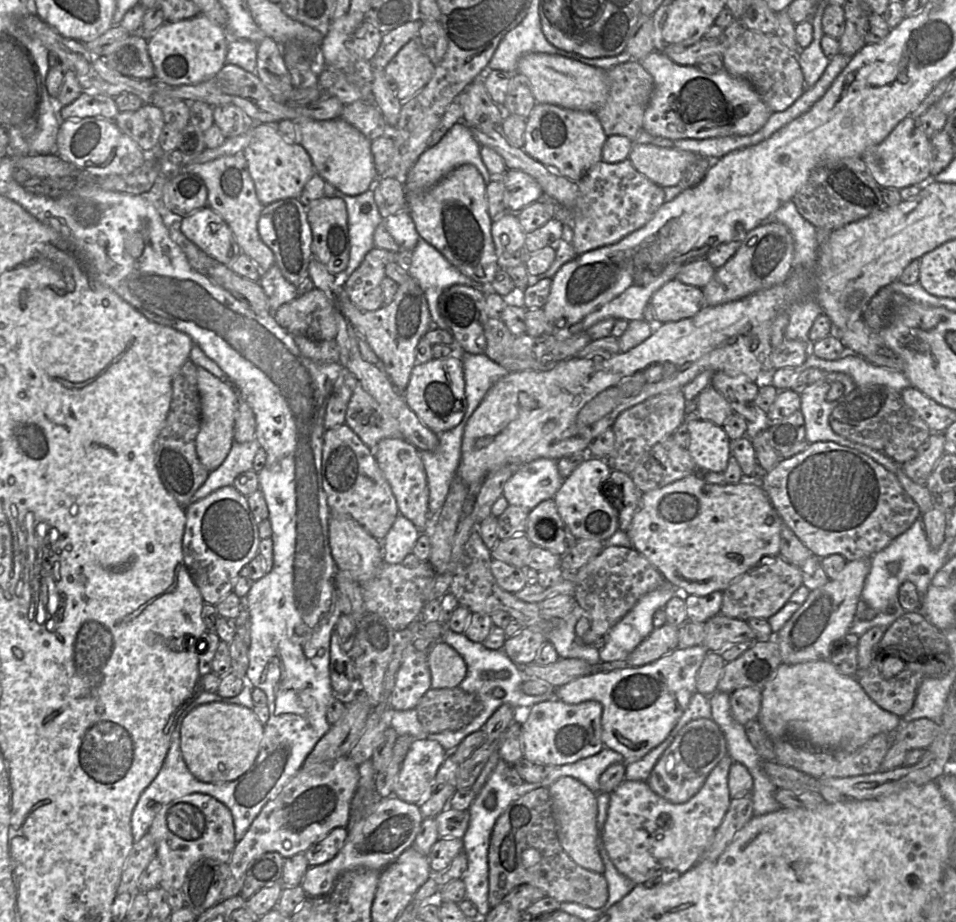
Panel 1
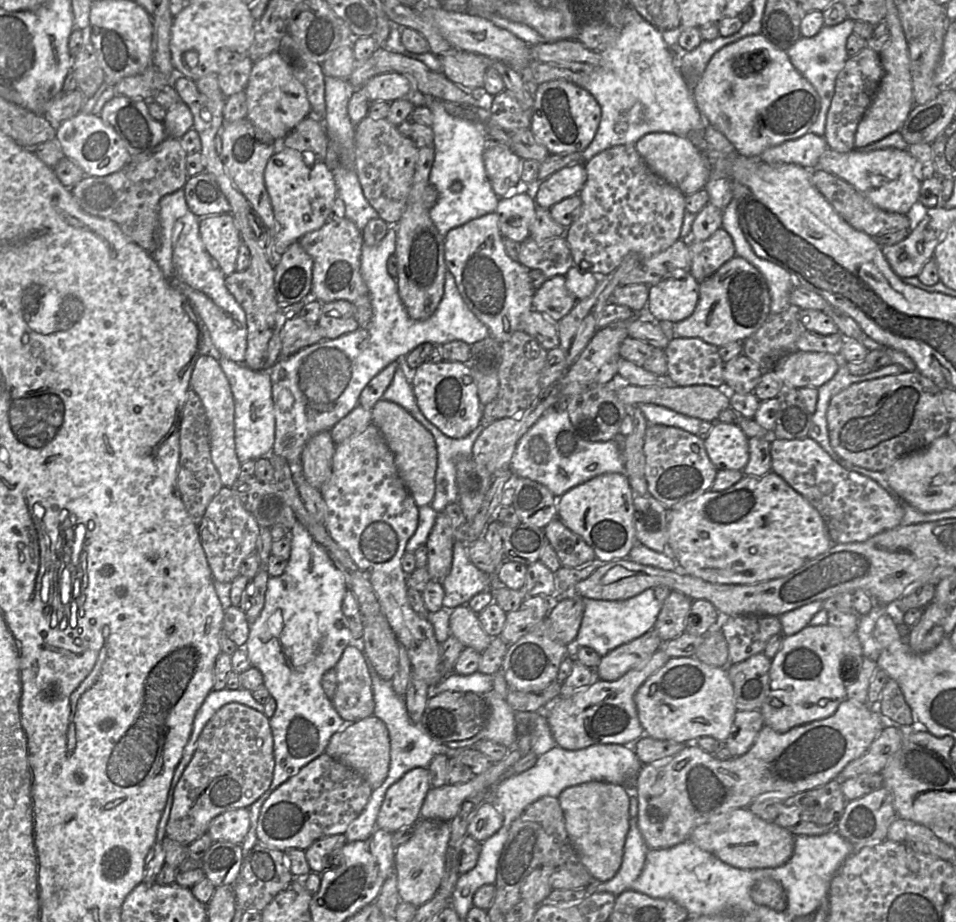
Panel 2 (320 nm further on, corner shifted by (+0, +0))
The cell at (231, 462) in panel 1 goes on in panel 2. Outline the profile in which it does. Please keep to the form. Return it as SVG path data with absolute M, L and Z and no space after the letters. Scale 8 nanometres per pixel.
M224 356L218 361L225 373L235 403L235 449L239 461L258 460L271 454L275 440L275 414L269 369L253 371Z

